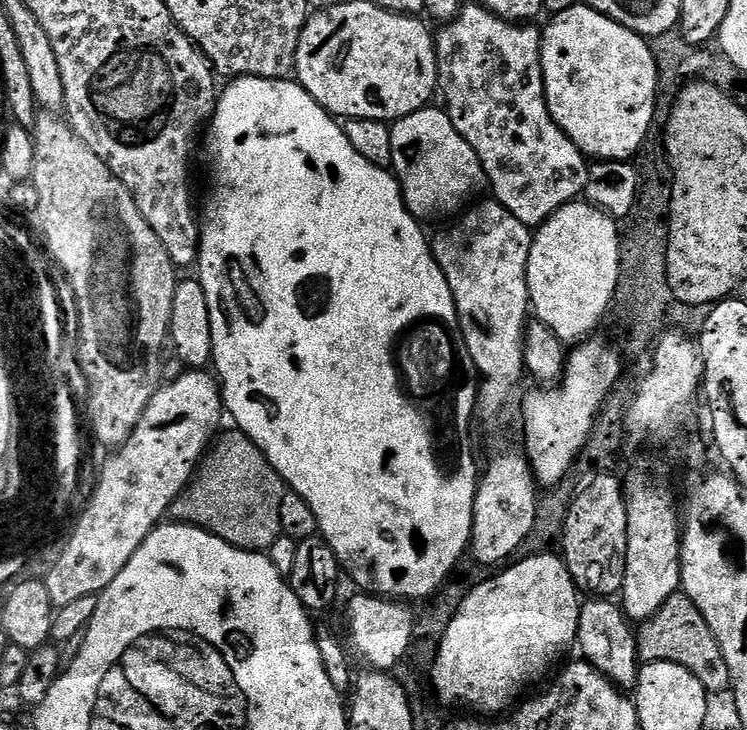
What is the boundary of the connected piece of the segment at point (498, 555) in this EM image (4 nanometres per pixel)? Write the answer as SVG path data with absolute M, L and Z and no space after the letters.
M516 447L494 453L488 469L485 472L483 469L476 485L470 556L487 566L511 561L523 549L526 534L530 534L530 526L534 526L537 499L536 477L523 451Z

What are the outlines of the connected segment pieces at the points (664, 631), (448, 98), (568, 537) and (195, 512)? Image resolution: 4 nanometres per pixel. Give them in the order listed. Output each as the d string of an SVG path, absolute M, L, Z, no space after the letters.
M683 591L675 592L653 616L643 621L635 629L636 649L644 664L654 662L674 662L678 666L686 666L698 682L702 682L709 694L727 693L730 688L730 669L722 659L722 650L718 650L718 642L714 634L710 634L710 626L706 626L706 618L690 602Z
M479 2L465 3L460 12L443 25L441 32L435 33L436 41L436 65L438 66L438 92L444 101L443 107L446 109L450 122L454 126L454 130L458 130L458 134L462 134L462 138L466 138L466 142L470 142L470 146L478 154L478 158L484 167L484 174L487 183L492 184L491 195L496 203L501 204L506 210L510 210L510 214L514 214L514 218L518 218L518 222L522 222L530 230L535 230L540 225L545 224L554 213L562 206L573 203L583 193L584 183L586 182L586 174L588 173L588 164L586 157L577 144L566 133L556 125L556 120L550 114L548 109L548 99L544 93L544 71L542 70L542 58L540 57L540 37L542 35L539 27L533 26L528 22L509 22L502 19L501 16L495 16L489 8L483 8Z
M597 474L587 481L576 493L568 517L564 523L562 559L570 570L572 581L581 593L592 598L616 598L624 591L626 578L626 542L628 541L628 523L626 522L626 502L624 501L624 484L616 476Z
M225 431L205 452L184 493L168 507L168 516L206 530L235 548L267 553L282 535L280 513L286 485L263 450L245 432L231 431Z

